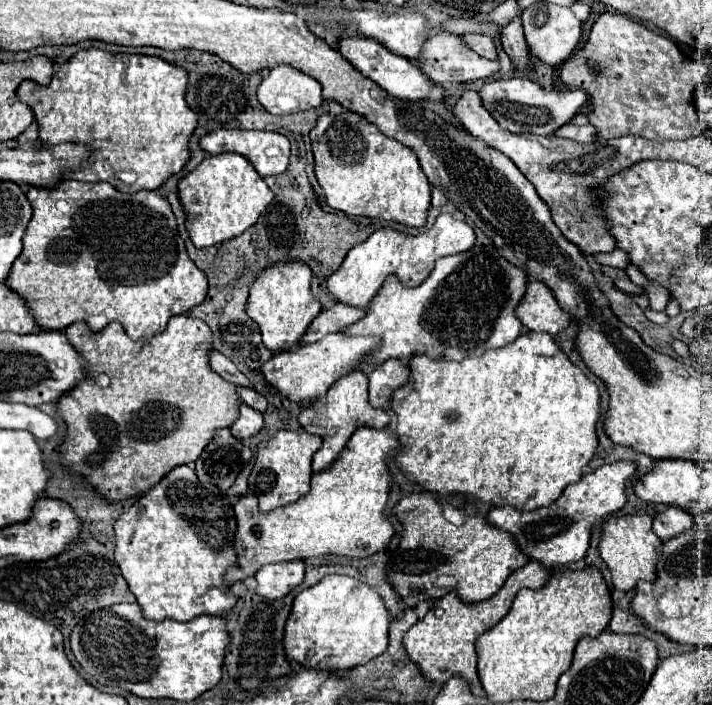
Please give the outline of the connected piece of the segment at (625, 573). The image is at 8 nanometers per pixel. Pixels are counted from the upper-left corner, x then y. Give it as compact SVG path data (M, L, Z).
M649 514L635 516L617 516L609 518L601 524L601 540L599 540L599 556L607 564L613 574L613 588L627 592L635 588L639 580L655 578L655 562L659 558L657 548L661 546L659 536L651 528L653 518Z

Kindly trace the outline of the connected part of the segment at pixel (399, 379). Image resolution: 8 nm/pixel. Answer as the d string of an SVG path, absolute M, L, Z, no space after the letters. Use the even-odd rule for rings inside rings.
M389 358L369 374L369 402L375 408L389 408L393 390L409 382L409 368L399 358Z

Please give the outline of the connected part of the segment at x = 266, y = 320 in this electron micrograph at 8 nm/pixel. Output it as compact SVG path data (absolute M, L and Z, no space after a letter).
M301 260L271 264L251 284L245 310L259 324L263 344L271 352L295 348L305 330L309 328L309 324L313 322L313 318L321 312L321 304L313 298L309 284L311 284L311 268Z

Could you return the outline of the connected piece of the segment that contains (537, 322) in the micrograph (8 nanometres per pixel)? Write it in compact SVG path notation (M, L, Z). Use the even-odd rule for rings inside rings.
M539 280L527 282L527 292L517 306L517 318L533 332L557 334L571 324L571 316L559 308L551 290Z

